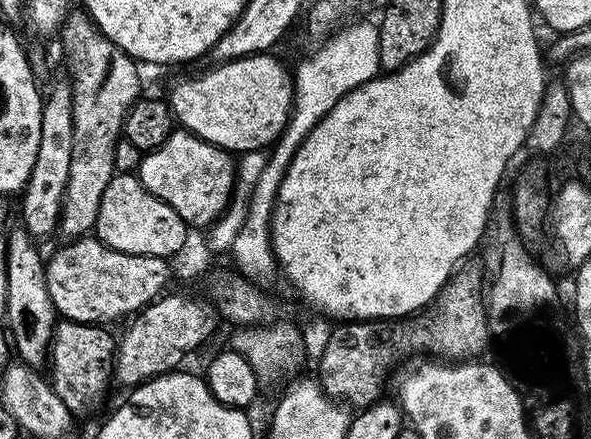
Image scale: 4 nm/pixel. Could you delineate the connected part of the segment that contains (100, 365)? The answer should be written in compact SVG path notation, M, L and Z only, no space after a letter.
M62 319L53 330L53 343L47 357L53 367L51 383L55 394L66 403L73 414L89 408L109 388L115 376L115 336L101 324L80 324Z

